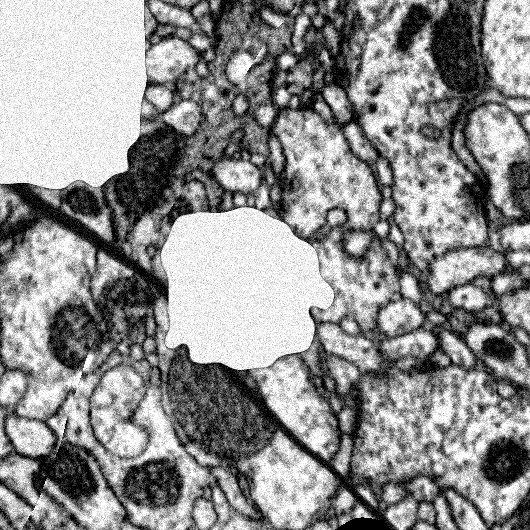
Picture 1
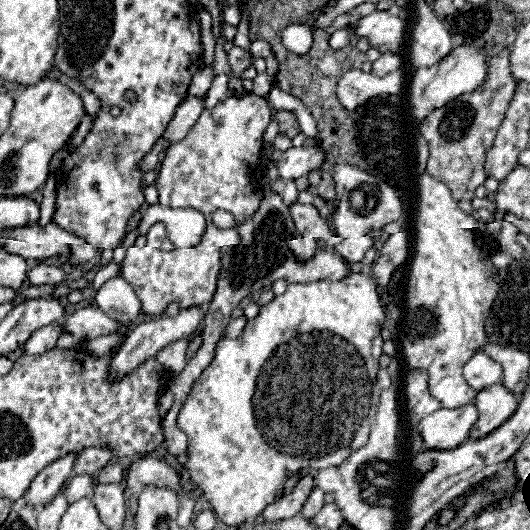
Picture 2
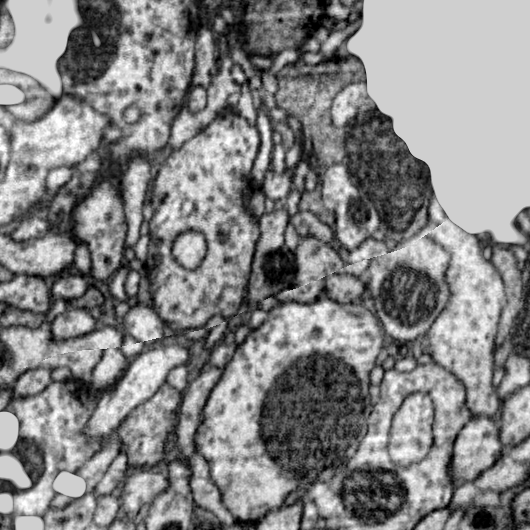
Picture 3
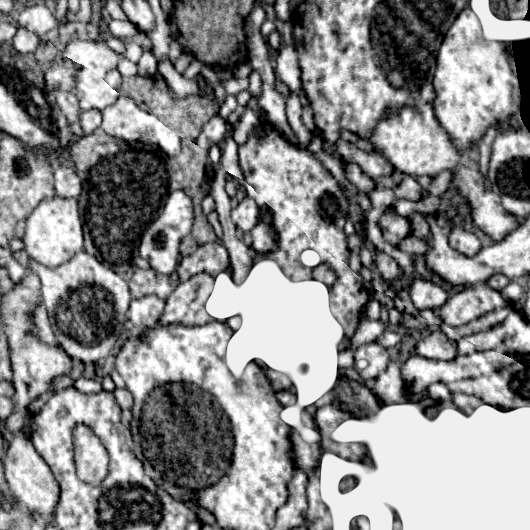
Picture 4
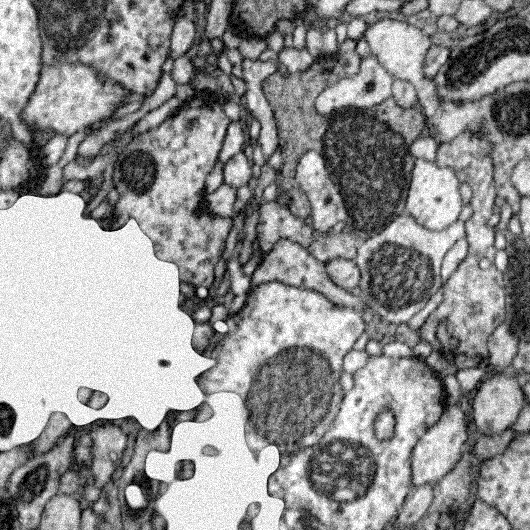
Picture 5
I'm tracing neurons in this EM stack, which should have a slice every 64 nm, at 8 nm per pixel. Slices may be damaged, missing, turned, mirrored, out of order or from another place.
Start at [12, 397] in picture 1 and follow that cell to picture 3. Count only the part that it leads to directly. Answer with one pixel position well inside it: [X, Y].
[516, 368]

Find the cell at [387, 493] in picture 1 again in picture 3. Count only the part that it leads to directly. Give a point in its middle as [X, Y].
[104, 513]

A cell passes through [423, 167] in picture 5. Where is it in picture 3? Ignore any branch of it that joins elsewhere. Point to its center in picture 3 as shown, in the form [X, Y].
[461, 340]

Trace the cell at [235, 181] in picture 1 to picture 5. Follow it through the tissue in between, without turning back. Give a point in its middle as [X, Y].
[236, 172]

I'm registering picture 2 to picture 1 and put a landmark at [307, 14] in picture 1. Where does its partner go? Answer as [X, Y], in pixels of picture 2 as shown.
[236, 0]

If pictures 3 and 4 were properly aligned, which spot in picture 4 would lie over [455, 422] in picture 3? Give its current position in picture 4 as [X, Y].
[44, 445]

